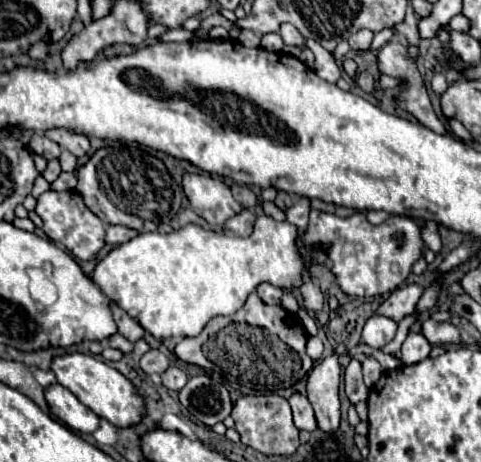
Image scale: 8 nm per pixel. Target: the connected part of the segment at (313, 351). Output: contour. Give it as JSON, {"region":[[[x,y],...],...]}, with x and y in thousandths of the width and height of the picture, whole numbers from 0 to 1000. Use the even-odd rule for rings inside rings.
{"region":[[[655,725],[655,729],[642,729],[642,734],[638,734],[638,768],[642,768],[651,781],[663,781],[667,764],[672,764],[672,742],[667,742],[667,734],[663,734],[659,725]]]}

